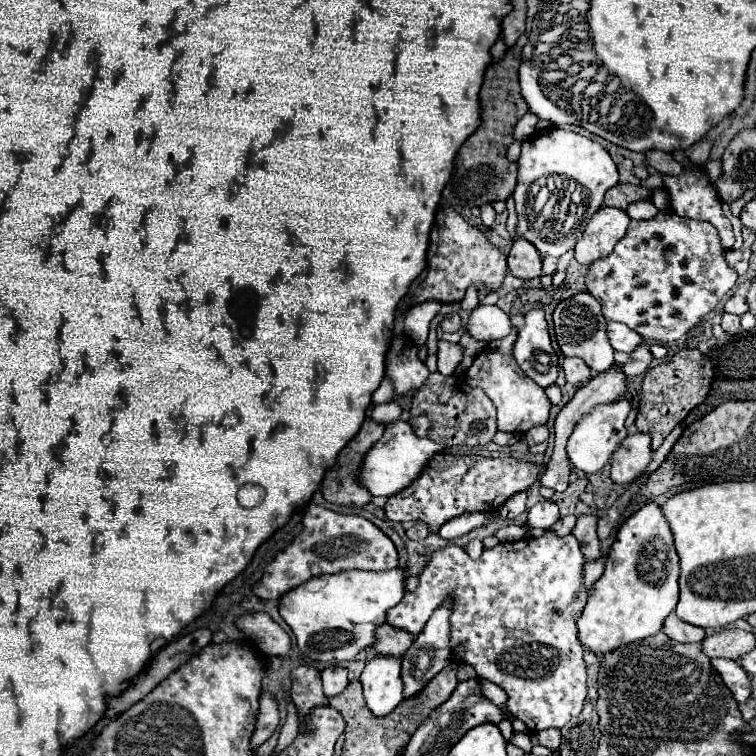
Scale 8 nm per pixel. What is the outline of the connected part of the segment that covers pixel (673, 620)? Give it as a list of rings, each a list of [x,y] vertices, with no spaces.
[[[671,613],[665,623],[663,623],[663,633],[677,641],[677,643],[695,643],[695,641],[703,641],[705,637],[705,629],[701,627],[695,627],[695,625],[687,625],[683,621],[677,619],[675,613]]]

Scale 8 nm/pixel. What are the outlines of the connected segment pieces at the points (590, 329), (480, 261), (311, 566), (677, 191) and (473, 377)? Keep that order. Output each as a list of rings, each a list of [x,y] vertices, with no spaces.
[[[585,291],[585,293],[577,293],[569,299],[563,299],[555,307],[553,323],[555,323],[557,343],[567,357],[581,357],[595,373],[601,373],[615,363],[613,347],[607,337],[607,319],[601,313],[599,301],[591,293]]]
[[[443,207],[437,211],[427,251],[427,277],[421,283],[423,299],[433,299],[441,303],[461,301],[469,285],[479,287],[481,283],[485,283],[489,291],[497,291],[505,273],[507,261],[501,249],[491,245],[485,235],[479,229],[471,227],[453,207]]]
[[[309,503],[303,517],[301,535],[285,547],[273,563],[265,567],[263,579],[253,587],[253,593],[261,599],[279,599],[287,591],[299,587],[311,577],[325,573],[339,573],[347,569],[367,569],[367,571],[383,571],[397,567],[399,555],[393,541],[371,521],[359,515],[341,515],[331,509]]]
[[[689,165],[687,171],[679,177],[663,177],[665,189],[671,199],[671,211],[689,219],[703,219],[713,223],[719,229],[725,249],[731,249],[735,243],[731,223],[721,211],[721,199],[709,179],[697,167]]]
[[[483,351],[475,357],[473,365],[467,369],[465,375],[467,383],[471,387],[479,387],[485,391],[485,395],[495,403],[497,407],[497,423],[499,431],[507,433],[527,433],[533,427],[545,425],[551,413],[551,401],[545,395],[545,389],[531,383],[523,371],[519,371],[519,365],[511,355],[501,355],[495,351]]]

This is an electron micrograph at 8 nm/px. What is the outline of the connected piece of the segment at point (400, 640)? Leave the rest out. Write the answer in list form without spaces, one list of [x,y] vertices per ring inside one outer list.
[[[383,623],[383,627],[379,627],[379,639],[375,643],[375,651],[387,653],[387,655],[403,655],[411,647],[413,639],[415,639],[413,633],[401,631],[389,623]]]

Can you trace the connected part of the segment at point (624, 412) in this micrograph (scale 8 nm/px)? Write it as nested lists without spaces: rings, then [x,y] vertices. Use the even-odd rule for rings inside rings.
[[[619,401],[613,405],[599,405],[599,407],[595,407],[595,411],[585,415],[579,421],[579,425],[575,425],[575,429],[567,441],[567,455],[579,471],[583,471],[587,475],[599,473],[611,461],[613,453],[621,447],[621,441],[627,437],[627,429],[623,423],[625,423],[631,407],[633,407],[631,401]]]

